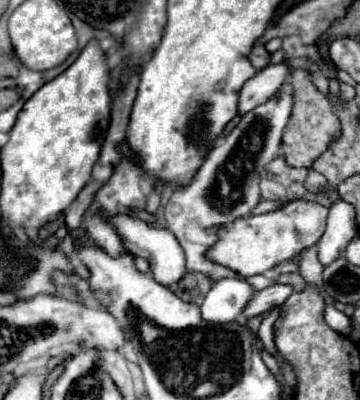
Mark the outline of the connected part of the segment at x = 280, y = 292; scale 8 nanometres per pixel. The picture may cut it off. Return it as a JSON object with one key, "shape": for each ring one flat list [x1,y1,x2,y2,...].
{"shape":[[274,284,270,288,264,288,254,296,254,302,250,302,250,306,246,306,242,316,252,318,252,316,258,316,258,314,272,310,274,306,282,306,282,302,292,292,294,292,294,286,290,286,290,284]]}

